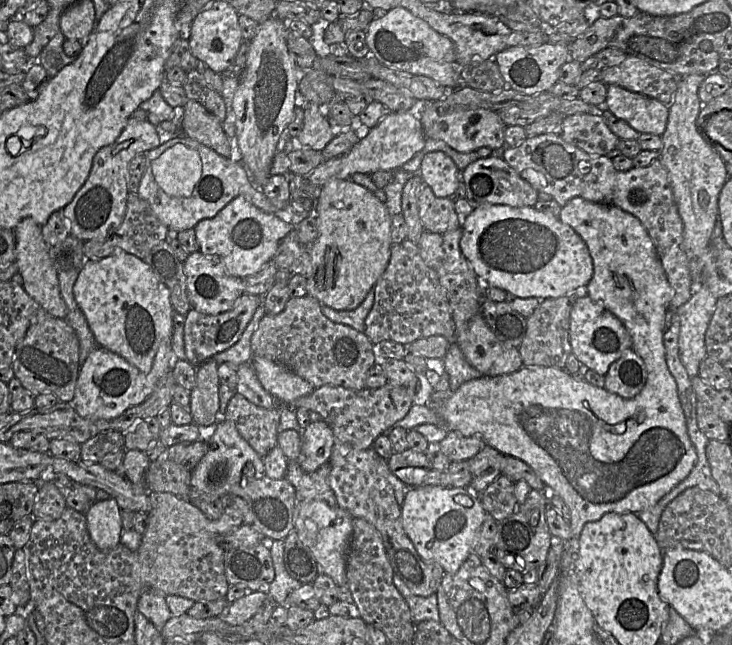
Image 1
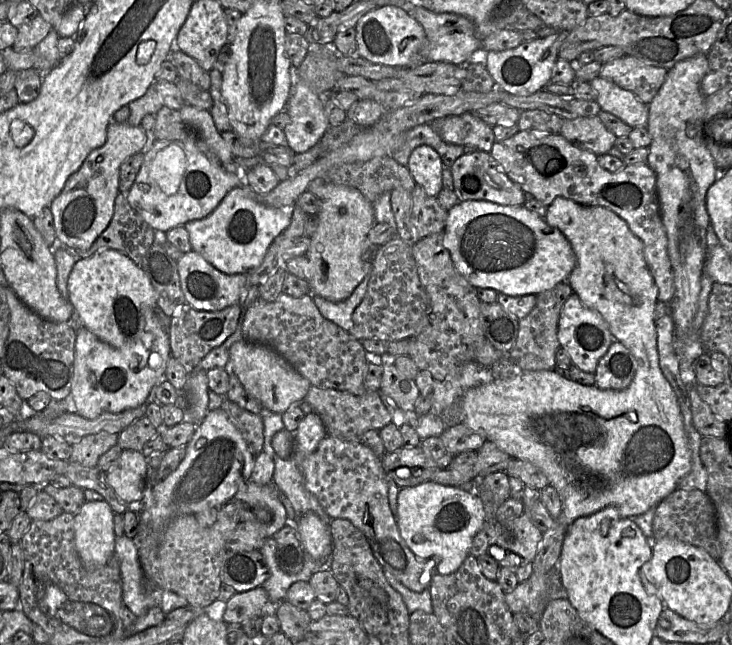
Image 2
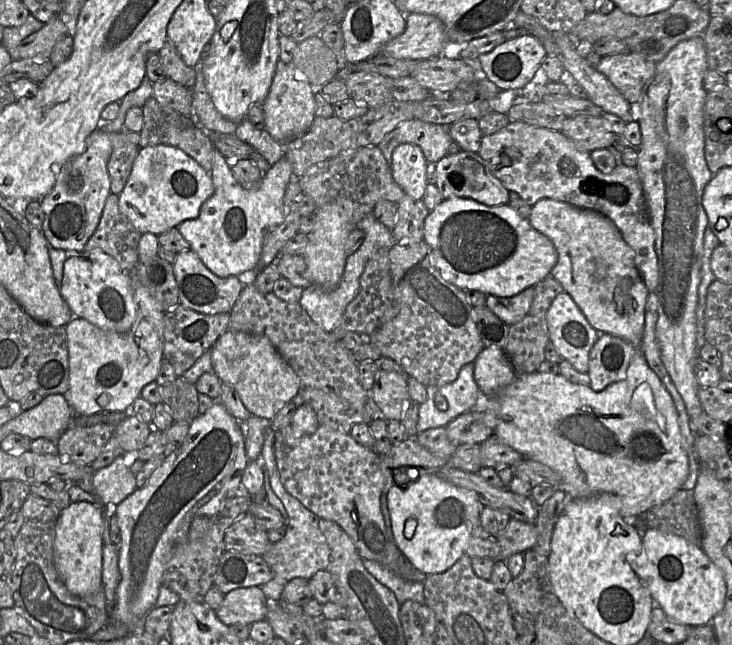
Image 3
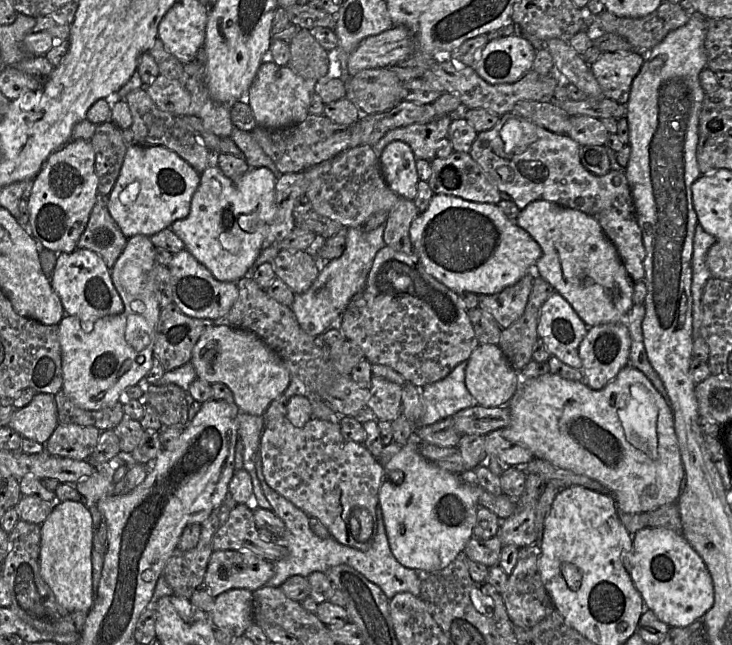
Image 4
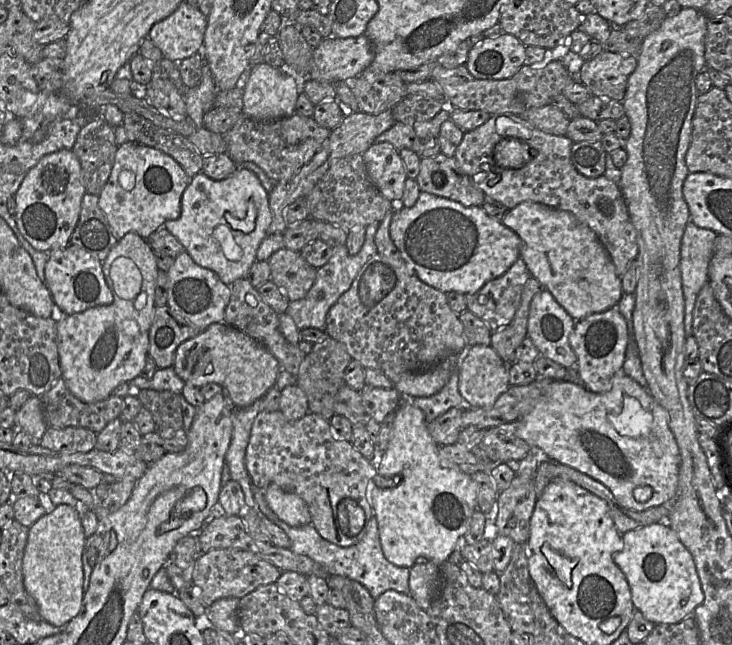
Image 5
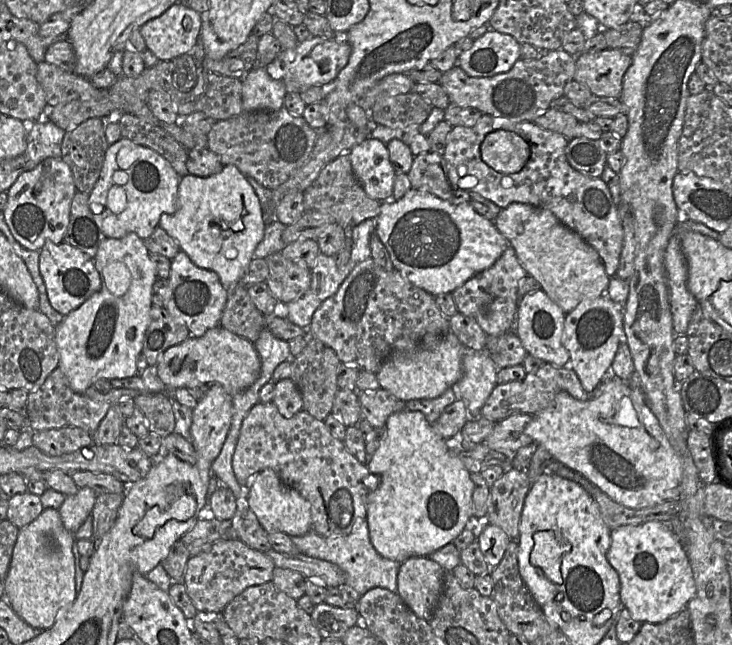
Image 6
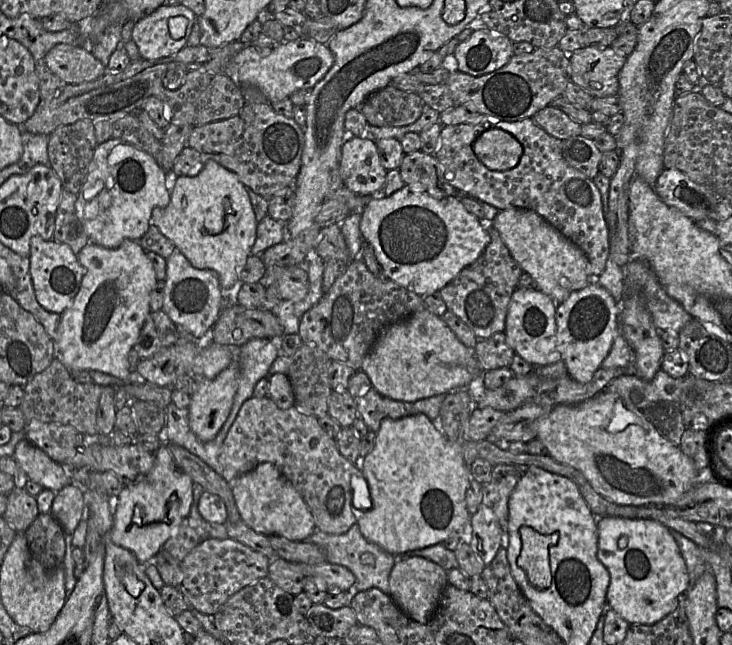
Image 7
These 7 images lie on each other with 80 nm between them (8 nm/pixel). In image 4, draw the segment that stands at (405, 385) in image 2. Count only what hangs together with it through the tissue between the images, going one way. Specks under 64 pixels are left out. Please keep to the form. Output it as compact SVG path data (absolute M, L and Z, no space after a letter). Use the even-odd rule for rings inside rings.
M373 376L368 387L367 407L379 421L393 422L402 415L403 386Z

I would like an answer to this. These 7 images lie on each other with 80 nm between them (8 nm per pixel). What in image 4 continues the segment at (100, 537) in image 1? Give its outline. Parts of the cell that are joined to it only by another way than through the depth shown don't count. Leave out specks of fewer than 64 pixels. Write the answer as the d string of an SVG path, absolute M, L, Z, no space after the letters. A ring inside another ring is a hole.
M64 501L52 509L41 526L40 573L57 602L70 612L87 613L94 603L92 552L94 526L82 502Z

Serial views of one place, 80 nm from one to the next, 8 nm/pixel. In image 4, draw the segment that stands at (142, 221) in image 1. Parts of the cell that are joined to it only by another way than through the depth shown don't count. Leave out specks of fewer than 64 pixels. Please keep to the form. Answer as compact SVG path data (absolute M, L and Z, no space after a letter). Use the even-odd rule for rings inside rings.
M98 194L78 248L97 253L111 269L123 252L128 238L109 213L108 196Z

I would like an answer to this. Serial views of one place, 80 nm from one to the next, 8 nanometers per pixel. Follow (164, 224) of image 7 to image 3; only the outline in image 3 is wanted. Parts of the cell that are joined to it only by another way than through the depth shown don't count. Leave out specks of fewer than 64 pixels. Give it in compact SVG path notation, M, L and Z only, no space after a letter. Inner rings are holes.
M214 148L210 176L213 194L202 205L197 218L185 220L178 231L204 265L216 276L238 276L257 268L265 234L283 223L283 196L292 176L289 161L283 157L271 165L254 188L245 188L235 179L227 159Z

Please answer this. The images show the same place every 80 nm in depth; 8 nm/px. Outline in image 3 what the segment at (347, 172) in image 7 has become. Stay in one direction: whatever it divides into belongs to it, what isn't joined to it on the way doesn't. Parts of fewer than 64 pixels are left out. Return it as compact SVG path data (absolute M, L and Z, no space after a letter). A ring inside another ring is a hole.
M403 143L398 145L390 162L392 176L407 196L421 200L424 196L427 178L427 165L423 151L415 144Z

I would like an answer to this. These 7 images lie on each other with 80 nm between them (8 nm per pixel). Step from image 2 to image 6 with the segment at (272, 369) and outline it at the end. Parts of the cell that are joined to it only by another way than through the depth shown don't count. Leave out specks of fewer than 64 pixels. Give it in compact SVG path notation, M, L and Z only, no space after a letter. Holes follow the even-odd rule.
M215 327L202 337L190 337L169 347L152 368L169 390L197 384L220 384L233 397L256 382L261 371L261 361L253 342L223 327Z

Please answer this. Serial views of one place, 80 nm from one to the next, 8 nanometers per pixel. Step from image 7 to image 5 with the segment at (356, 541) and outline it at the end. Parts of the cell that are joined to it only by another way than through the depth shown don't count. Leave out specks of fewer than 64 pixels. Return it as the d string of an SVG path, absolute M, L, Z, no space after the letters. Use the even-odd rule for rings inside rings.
M252 483L251 489L253 489L253 494L258 504L258 506L256 505L256 511L278 525L287 534L290 540L290 550L294 553L308 556L320 564L327 576L339 575L357 581L369 591L374 599L388 590L409 594L410 568L396 566L384 557L375 517L370 520L366 534L357 544L340 547L321 537L312 523L292 527L279 520L268 507L264 498L264 490L255 487Z

